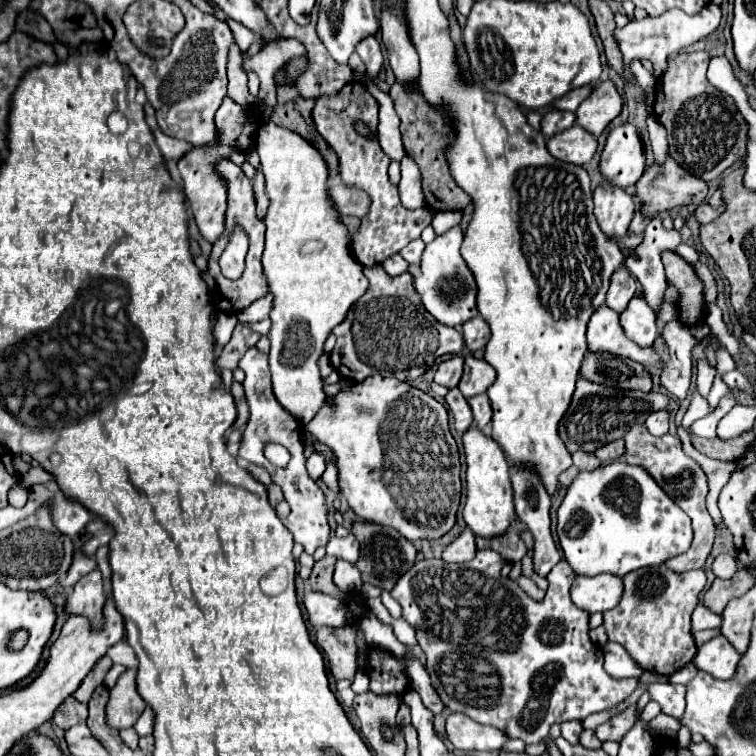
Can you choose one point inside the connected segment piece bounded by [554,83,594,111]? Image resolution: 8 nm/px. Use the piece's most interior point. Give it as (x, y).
(569, 103)

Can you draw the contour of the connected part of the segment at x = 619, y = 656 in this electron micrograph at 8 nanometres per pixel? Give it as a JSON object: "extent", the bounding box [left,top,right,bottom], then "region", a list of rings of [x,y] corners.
{"extent":[602,641,644,679],"region":[[[608,641],[608,643],[602,647],[602,651],[604,651],[604,659],[606,659],[604,667],[606,667],[606,671],[608,671],[612,677],[616,677],[616,679],[622,679],[622,677],[640,677],[640,675],[644,673],[644,671],[632,661],[632,657],[626,653],[626,649],[624,649],[622,645]]]}

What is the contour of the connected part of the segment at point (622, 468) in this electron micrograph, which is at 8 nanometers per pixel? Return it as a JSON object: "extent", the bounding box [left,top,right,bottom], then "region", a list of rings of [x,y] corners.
{"extent":[558,461,692,577],"region":[[[614,461],[604,463],[594,471],[582,471],[572,481],[558,509],[558,541],[576,575],[590,577],[614,573],[624,577],[630,571],[660,565],[666,559],[684,553],[692,543],[692,521],[642,467],[628,465],[626,461]]]}

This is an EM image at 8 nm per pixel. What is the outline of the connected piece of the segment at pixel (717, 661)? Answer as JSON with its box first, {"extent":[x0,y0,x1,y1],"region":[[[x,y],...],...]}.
{"extent":[694,637,740,679],"region":[[[714,637],[698,647],[694,663],[698,669],[712,673],[716,679],[730,679],[740,661],[740,653],[722,637]]]}

